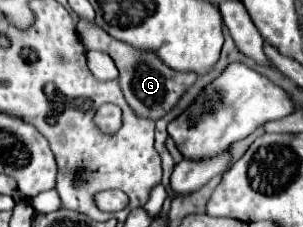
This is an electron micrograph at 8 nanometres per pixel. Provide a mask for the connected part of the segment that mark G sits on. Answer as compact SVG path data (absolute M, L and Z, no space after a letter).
M81 19L77 23L77 31L81 41L87 45L87 49L95 49L95 51L105 51L111 55L111 59L115 61L117 69L119 69L119 81L121 81L121 89L125 93L127 103L131 105L133 111L137 111L143 117L151 117L151 119L159 119L165 111L169 111L179 97L193 85L193 81L197 79L195 73L179 73L171 67L167 67L157 53L153 51L141 51L135 49L119 39L113 39L111 35L107 35L95 21L85 21Z

